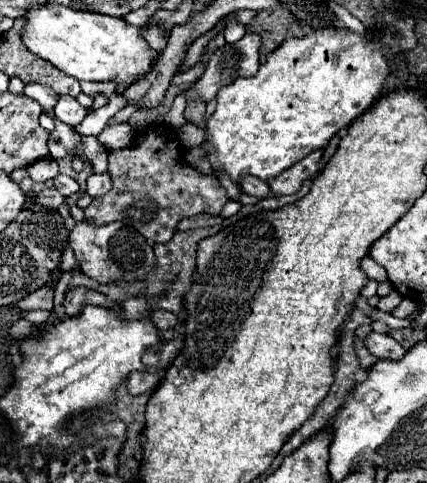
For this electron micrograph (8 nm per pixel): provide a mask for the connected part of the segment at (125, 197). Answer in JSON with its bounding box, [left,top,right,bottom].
[84,123,226,243]

